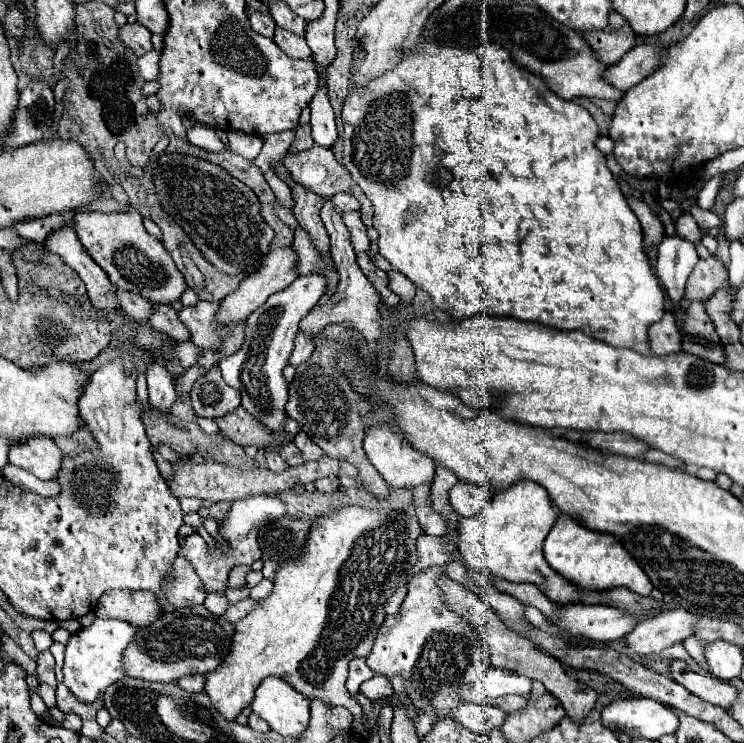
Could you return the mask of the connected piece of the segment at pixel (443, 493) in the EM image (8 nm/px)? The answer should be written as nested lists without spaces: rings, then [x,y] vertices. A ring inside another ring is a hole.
[[[436,464],[436,476],[432,480],[432,506],[440,510],[450,522],[458,522],[452,506],[448,504],[448,490],[458,482],[458,476],[450,476],[450,470],[442,464]]]

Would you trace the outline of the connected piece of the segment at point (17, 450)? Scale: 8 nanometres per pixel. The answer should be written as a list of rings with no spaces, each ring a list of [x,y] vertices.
[[[30,436],[20,444],[10,446],[10,464],[32,472],[40,480],[54,480],[62,464],[62,452],[48,436]]]

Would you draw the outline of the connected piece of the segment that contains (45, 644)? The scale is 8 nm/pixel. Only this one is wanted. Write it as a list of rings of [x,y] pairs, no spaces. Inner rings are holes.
[[[44,630],[32,632],[32,638],[34,638],[34,644],[36,644],[38,652],[44,652],[44,650],[48,650],[52,646],[52,636],[48,632],[44,632]]]

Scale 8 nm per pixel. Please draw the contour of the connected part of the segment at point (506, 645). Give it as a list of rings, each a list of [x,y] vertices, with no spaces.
[[[442,576],[440,578],[440,588],[448,600],[448,604],[452,604],[452,608],[456,608],[456,612],[460,612],[462,616],[466,616],[466,620],[472,620],[472,624],[482,632],[486,634],[488,638],[488,644],[492,648],[492,654],[490,654],[490,662],[492,666],[496,668],[502,668],[502,670],[510,670],[510,672],[516,672],[520,676],[526,676],[526,678],[534,678],[534,680],[540,680],[548,692],[552,692],[564,706],[566,710],[566,716],[572,716],[574,720],[584,720],[584,716],[594,708],[594,702],[596,702],[596,692],[582,684],[582,682],[576,682],[574,678],[570,678],[560,662],[554,658],[554,656],[546,656],[542,652],[538,652],[534,648],[534,644],[522,636],[518,636],[516,632],[508,630],[504,626],[504,622],[494,614],[492,608],[488,608],[476,594],[472,594],[470,590],[458,586],[456,582],[452,582],[450,578]]]

